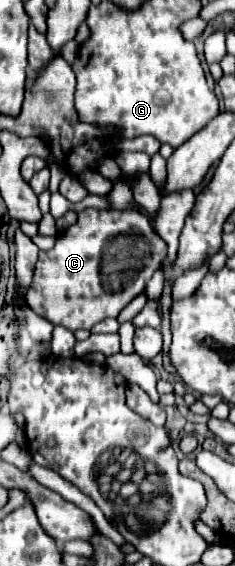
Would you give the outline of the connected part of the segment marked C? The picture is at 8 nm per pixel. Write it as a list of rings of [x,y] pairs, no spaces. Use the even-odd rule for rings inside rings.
[[[84,210],[78,214],[76,224],[56,236],[56,244],[48,252],[40,252],[36,270],[26,294],[30,308],[52,324],[62,324],[66,328],[90,330],[102,318],[116,318],[122,308],[138,296],[146,282],[152,278],[154,270],[166,260],[166,242],[152,230],[148,218],[134,210],[114,212],[114,210]]]

